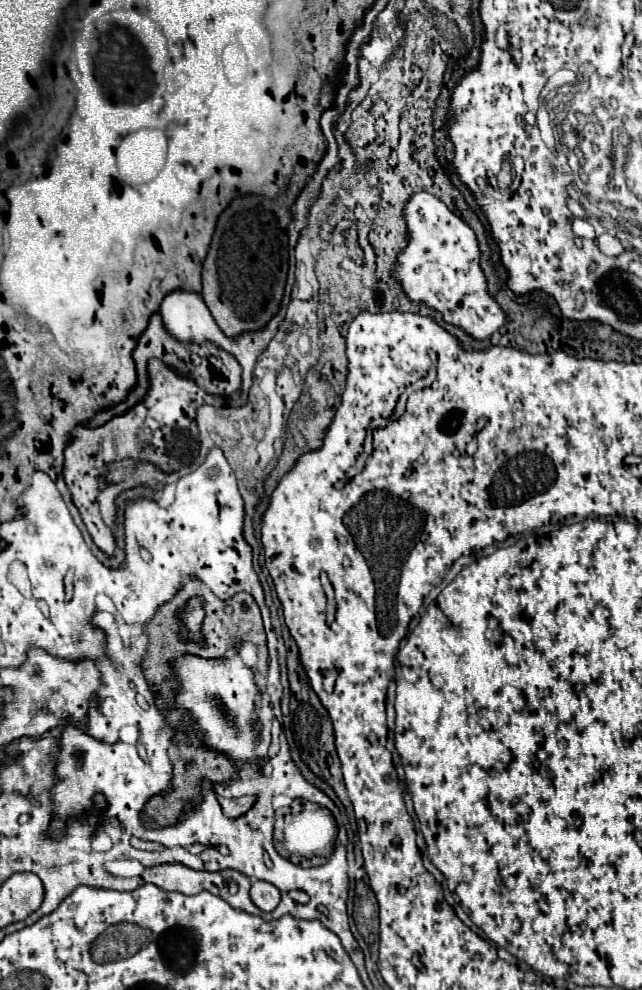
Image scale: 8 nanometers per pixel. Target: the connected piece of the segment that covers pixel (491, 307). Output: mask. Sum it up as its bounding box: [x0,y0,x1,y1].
[393,191,507,341]

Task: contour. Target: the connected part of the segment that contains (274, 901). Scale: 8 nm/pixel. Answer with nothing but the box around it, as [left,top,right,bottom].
[251,881,281,911]

